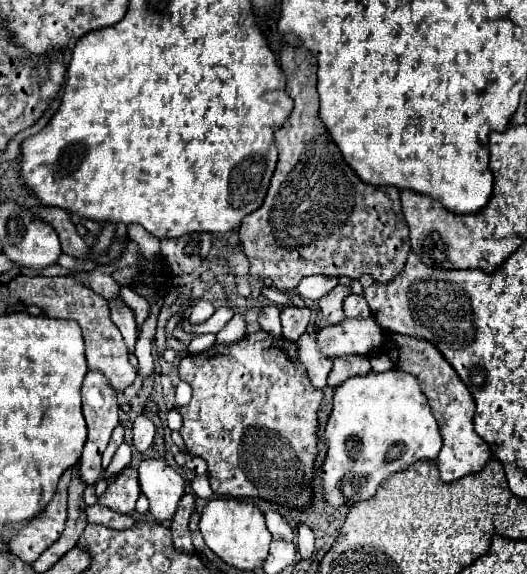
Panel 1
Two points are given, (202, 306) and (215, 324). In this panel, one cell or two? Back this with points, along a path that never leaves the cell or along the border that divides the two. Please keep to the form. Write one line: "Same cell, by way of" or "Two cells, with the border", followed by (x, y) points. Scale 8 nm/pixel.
Two cells, with the border (187, 314), (191, 325), (197, 326), (210, 319), (217, 308)

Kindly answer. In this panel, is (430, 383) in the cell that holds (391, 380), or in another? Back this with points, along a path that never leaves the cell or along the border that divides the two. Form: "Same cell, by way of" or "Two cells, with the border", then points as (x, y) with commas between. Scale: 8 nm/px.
Two cells, with the border (391, 367), (415, 377), (419, 382), (421, 391), (423, 391), (431, 406), (431, 411), (437, 420), (442, 437), (441, 452), (436, 460)

